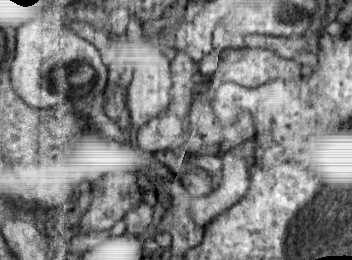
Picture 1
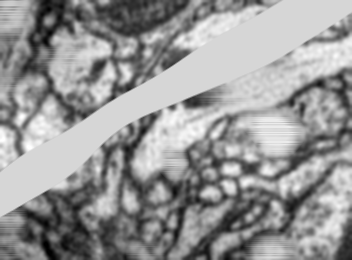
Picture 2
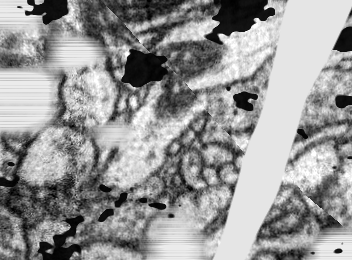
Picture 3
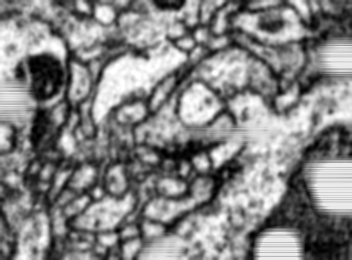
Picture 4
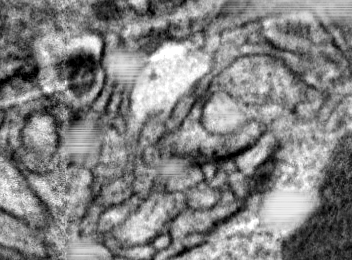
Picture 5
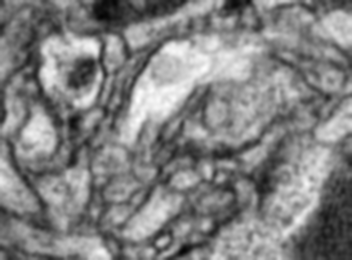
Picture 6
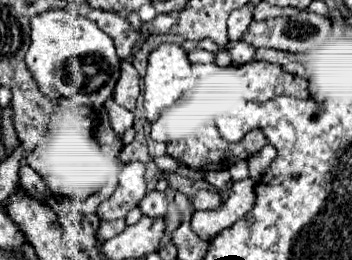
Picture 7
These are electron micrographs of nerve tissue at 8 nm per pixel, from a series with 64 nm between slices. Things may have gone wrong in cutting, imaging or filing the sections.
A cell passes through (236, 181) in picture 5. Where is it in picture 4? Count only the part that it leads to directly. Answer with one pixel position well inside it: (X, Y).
(201, 163)

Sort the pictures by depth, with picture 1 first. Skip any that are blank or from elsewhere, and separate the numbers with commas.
1, 7, 4, 5, 6, 2, 3

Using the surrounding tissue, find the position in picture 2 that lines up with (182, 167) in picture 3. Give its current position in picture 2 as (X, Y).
(196, 176)

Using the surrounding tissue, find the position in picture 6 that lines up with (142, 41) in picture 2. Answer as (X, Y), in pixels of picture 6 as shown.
(128, 41)

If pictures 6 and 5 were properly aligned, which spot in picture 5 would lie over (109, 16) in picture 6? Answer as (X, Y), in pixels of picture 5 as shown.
(109, 16)

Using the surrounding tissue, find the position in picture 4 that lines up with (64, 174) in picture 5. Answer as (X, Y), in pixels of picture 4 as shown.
(20, 180)

